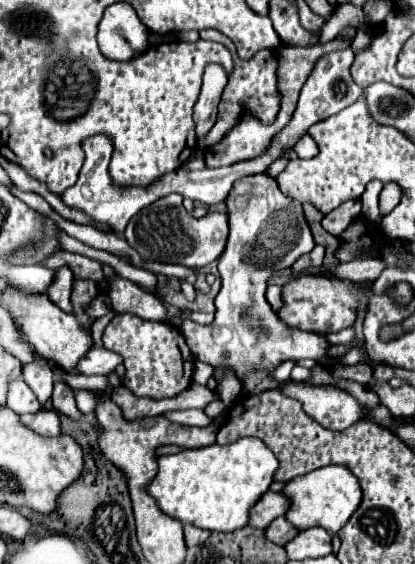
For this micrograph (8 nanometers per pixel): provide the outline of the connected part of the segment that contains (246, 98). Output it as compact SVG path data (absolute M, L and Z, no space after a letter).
M203 29L199 35L201 35L201 39L223 43L231 51L233 63L235 63L235 71L229 77L229 83L227 83L227 87L223 91L223 97L221 97L221 103L219 103L217 121L215 121L215 125L211 127L211 131L207 135L199 137L199 147L201 149L209 149L215 143L219 143L223 139L223 135L239 121L239 117L247 109L253 111L253 115L257 115L263 123L273 123L275 117L277 117L277 113L279 113L279 101L281 101L281 95L277 91L277 75L275 75L275 71L277 71L277 57L275 57L275 53L271 49L263 49L257 55L253 55L253 59L247 59L245 61L245 59L241 59L235 53L233 43L225 35L221 35L219 31L215 31L215 29Z

